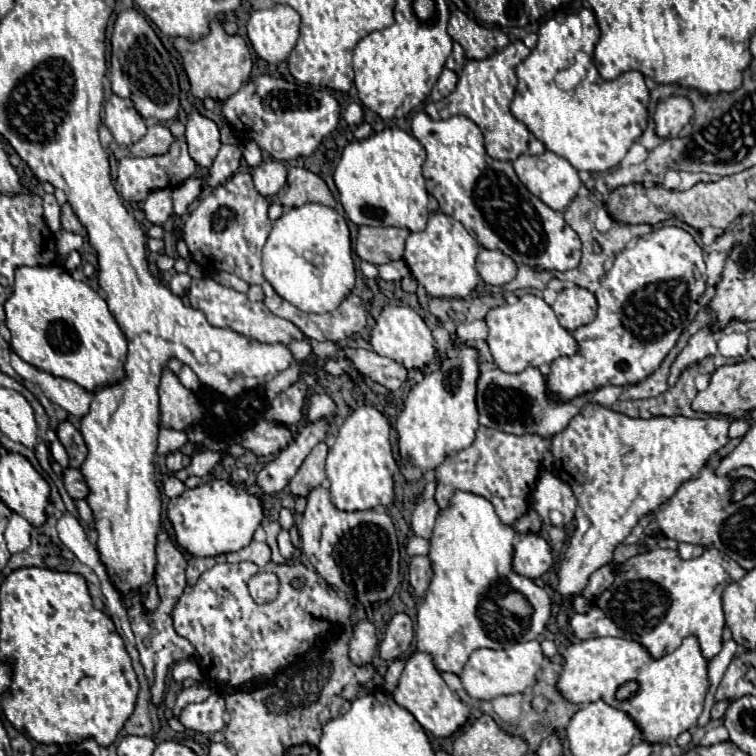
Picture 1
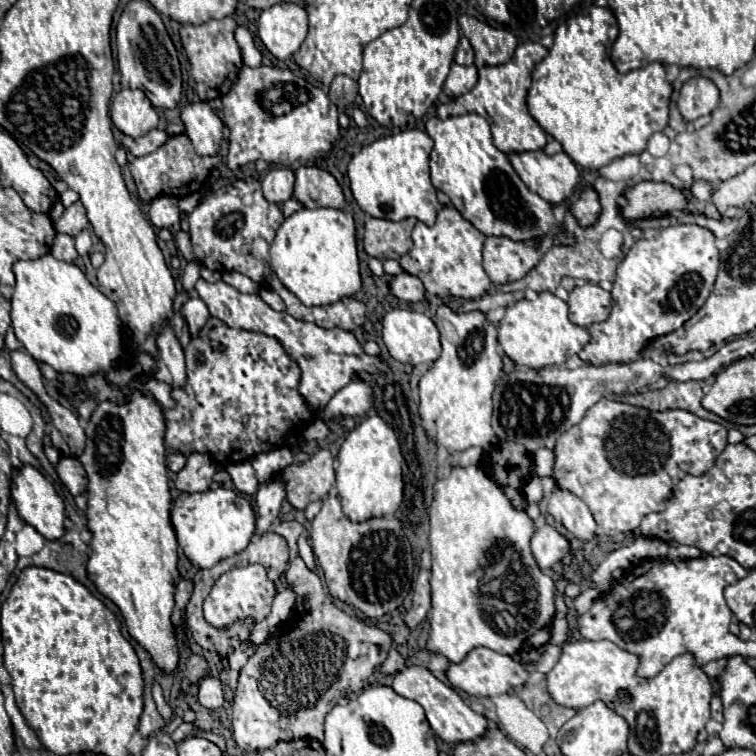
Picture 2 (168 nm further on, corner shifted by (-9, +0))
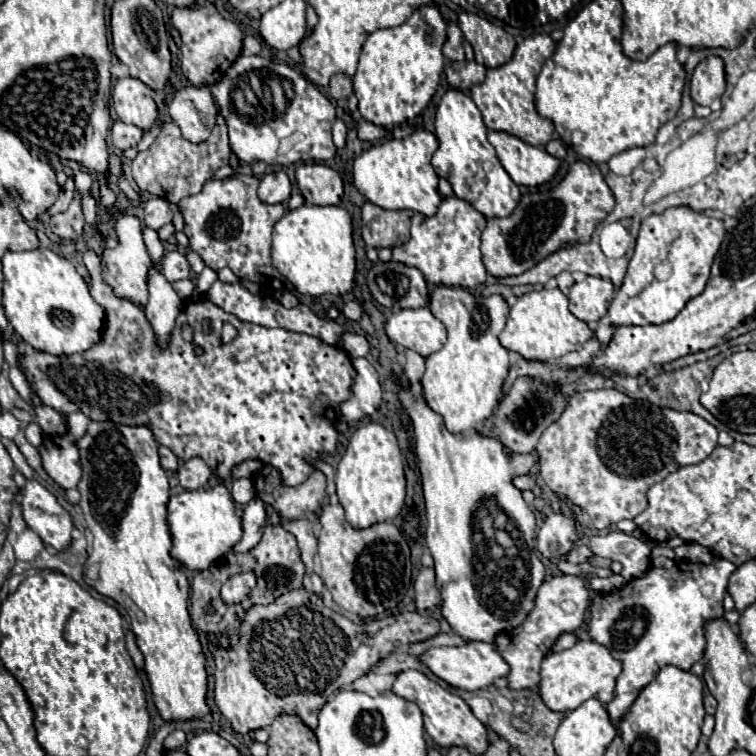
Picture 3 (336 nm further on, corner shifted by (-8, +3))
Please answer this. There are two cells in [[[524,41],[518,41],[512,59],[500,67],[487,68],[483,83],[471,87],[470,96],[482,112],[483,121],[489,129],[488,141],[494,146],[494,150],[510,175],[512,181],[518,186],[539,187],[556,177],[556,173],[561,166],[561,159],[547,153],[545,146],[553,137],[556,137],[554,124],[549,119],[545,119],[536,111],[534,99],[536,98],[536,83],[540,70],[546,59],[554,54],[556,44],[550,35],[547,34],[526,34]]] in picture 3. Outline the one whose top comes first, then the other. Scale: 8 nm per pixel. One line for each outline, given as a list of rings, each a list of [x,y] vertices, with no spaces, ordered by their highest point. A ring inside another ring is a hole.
[[[526,34],[524,41],[518,41],[512,59],[500,67],[487,68],[483,83],[471,87],[470,96],[482,112],[483,121],[489,131],[503,131],[508,135],[514,135],[521,141],[525,141],[534,147],[545,148],[553,137],[556,137],[554,124],[549,119],[545,119],[536,111],[534,99],[536,98],[536,83],[540,70],[546,59],[554,54],[556,44],[550,35],[547,34]]]
[[[489,131],[488,141],[494,146],[502,167],[518,186],[544,185],[554,179],[560,169],[561,159],[547,153],[545,148],[534,147],[514,135]]]

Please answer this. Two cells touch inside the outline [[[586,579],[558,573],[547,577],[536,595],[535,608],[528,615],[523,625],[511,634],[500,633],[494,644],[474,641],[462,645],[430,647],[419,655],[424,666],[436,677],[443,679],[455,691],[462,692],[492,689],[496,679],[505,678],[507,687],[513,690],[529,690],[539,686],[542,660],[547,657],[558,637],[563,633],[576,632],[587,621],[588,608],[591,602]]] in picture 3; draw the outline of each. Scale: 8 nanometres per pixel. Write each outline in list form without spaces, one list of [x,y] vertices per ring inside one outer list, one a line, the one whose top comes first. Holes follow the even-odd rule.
[[[558,573],[547,577],[536,595],[535,608],[528,615],[523,625],[511,634],[500,633],[494,646],[510,667],[510,674],[505,677],[507,687],[513,690],[529,690],[539,686],[542,660],[547,657],[558,637],[563,633],[576,632],[587,621],[588,608],[591,602],[586,579]]]
[[[480,641],[469,642],[462,647],[432,646],[420,654],[419,659],[436,677],[443,679],[447,685],[458,692],[464,689],[464,691],[472,691],[472,694],[476,694],[479,690],[492,689],[495,679],[502,679],[510,674],[510,667],[498,653],[496,646]]]

